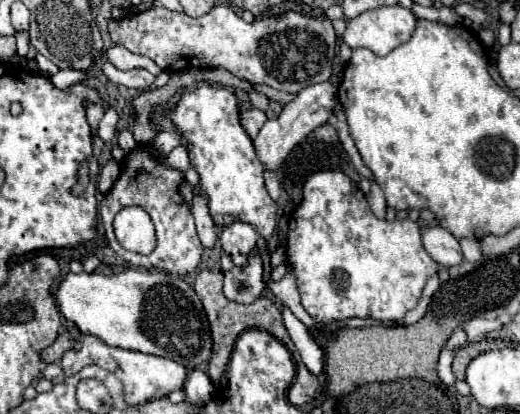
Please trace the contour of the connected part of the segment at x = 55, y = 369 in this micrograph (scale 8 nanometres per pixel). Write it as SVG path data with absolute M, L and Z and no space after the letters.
M47 364L45 370L43 370L43 376L45 376L47 380L51 380L53 384L59 384L59 382L65 378L63 368L61 368L59 364Z

